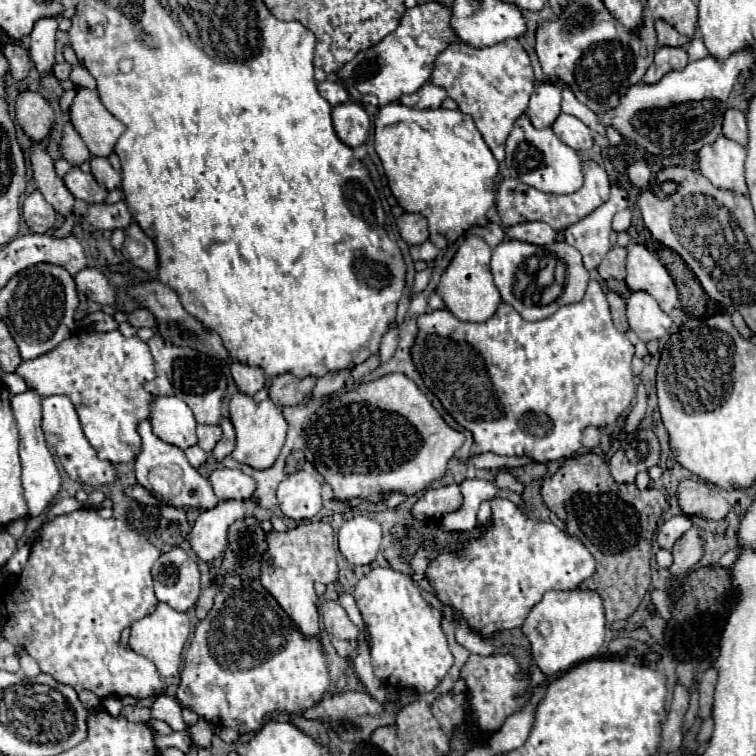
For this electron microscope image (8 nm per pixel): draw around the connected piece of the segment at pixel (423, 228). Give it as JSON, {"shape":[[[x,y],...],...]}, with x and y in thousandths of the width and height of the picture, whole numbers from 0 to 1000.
{"shape":[[[532,282],[524,290],[526,308],[537,324],[556,324],[566,316],[566,295],[563,287],[556,282]]]}

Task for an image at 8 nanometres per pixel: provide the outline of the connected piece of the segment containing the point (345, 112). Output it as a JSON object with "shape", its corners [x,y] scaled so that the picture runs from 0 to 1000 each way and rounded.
{"shape":[[[452,136],[439,144],[439,160],[444,179],[455,192],[474,194],[484,187],[489,173],[489,155],[476,136]]]}

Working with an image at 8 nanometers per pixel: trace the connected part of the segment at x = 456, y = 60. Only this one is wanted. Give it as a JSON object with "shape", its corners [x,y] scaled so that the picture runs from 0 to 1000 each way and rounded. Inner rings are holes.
{"shape":[[[683,52],[661,54],[643,65],[624,65],[611,54],[601,54],[577,75],[569,107],[587,115],[606,136],[608,147],[627,157],[627,165],[635,171],[640,187],[646,187],[651,205],[664,216],[667,187],[677,171],[680,157],[696,147],[706,118],[706,97],[693,62]]]}

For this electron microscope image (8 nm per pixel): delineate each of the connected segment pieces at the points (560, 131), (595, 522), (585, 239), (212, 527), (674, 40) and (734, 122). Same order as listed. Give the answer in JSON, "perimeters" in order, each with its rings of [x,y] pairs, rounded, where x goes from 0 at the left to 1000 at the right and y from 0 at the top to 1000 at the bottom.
{"perimeters":[[[[741,149],[741,155],[733,160],[730,173],[735,181],[749,189],[751,194],[767,200],[767,197],[780,197],[783,194],[783,176],[780,171],[762,155]]],[[[788,599],[762,602],[746,610],[746,615],[725,634],[717,636],[714,655],[728,676],[738,681],[738,687],[746,689],[749,702],[765,710],[775,726],[783,731],[788,742],[788,758],[765,774],[765,779],[783,779],[794,784],[799,795],[799,811],[804,821],[820,821],[831,819],[852,787],[860,779],[860,726],[862,726],[862,708],[868,700],[868,689],[876,681],[876,671],[881,665],[881,657],[873,647],[841,647],[841,642],[820,642],[810,634],[804,615],[791,604]]],[[[810,247],[807,263],[783,279],[770,292],[754,298],[746,306],[746,316],[751,324],[762,327],[770,335],[772,353],[778,358],[788,356],[796,340],[807,332],[807,306],[810,306],[810,287],[815,279],[831,274],[831,255],[823,247]]],[[[336,657],[331,663],[291,663],[286,671],[267,676],[251,705],[251,721],[259,734],[272,745],[288,739],[302,724],[304,694],[341,669],[343,663]]],[[[868,28],[868,41],[870,41],[870,60],[873,62],[905,62],[913,57],[913,49],[899,46],[892,36],[886,36],[878,28]]],[[[971,142],[960,144],[955,179],[966,181],[966,184],[976,187],[981,194],[987,194],[987,189],[989,189],[989,171],[987,171],[987,157],[984,157],[981,147],[976,147]]]]}

